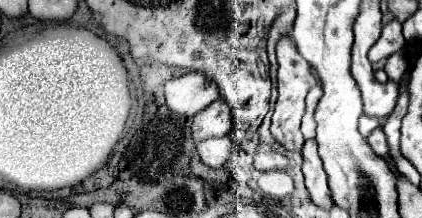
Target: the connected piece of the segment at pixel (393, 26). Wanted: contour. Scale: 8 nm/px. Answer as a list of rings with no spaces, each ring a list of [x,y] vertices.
[[[391,20],[389,24],[383,26],[377,44],[373,44],[373,48],[369,50],[369,60],[371,60],[371,62],[385,60],[385,58],[389,58],[393,52],[401,50],[403,44],[405,44],[405,38],[403,38],[401,24],[399,24],[397,20]]]

